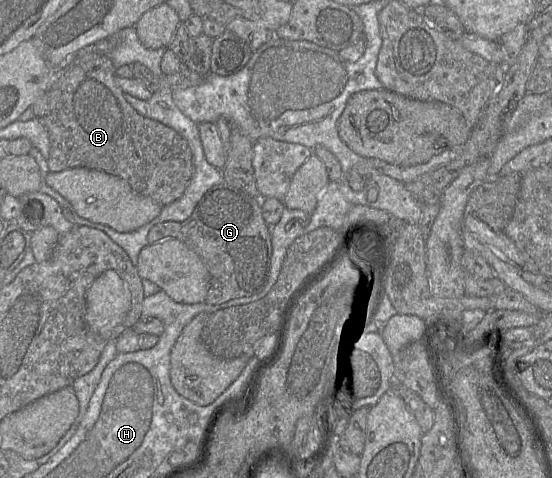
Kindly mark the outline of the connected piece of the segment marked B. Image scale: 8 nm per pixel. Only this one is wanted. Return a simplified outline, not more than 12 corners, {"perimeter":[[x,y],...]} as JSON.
{"perimeter":[[104,53],[45,93],[49,171],[101,170],[162,206],[191,149],[139,114]]}

